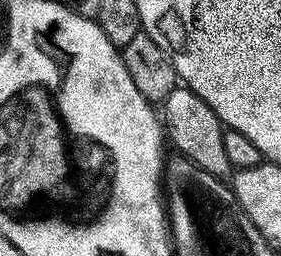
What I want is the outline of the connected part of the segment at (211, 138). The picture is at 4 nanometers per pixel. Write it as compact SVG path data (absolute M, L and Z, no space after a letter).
M179 84L165 98L163 109L165 109L163 130L168 141L169 138L173 141L173 146L177 149L174 151L180 157L186 158L191 164L203 168L203 172L222 180L228 179L231 167L223 145L223 136L227 127L220 116L211 108L211 104L207 104L207 100L200 98L189 86Z

